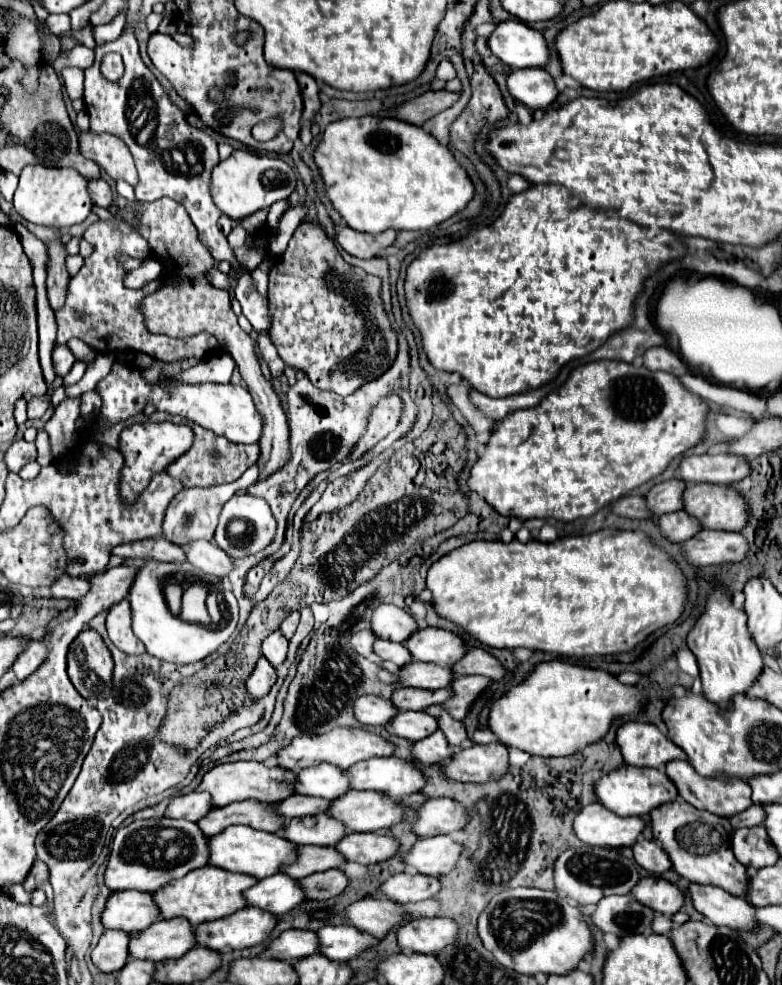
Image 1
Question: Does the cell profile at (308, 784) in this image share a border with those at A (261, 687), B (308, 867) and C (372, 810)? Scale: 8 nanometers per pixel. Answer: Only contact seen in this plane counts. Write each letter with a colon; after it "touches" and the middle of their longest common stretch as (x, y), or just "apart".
A: apart
B: apart
C: touches (340, 795)

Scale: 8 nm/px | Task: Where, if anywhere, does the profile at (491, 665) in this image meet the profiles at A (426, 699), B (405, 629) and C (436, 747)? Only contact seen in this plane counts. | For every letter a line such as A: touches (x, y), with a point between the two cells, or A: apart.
A: apart
B: apart
C: apart

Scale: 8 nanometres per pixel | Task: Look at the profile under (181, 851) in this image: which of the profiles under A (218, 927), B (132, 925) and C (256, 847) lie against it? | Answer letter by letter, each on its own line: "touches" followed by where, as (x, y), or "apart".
A: apart
B: touches (132, 889)
C: touches (207, 849)

